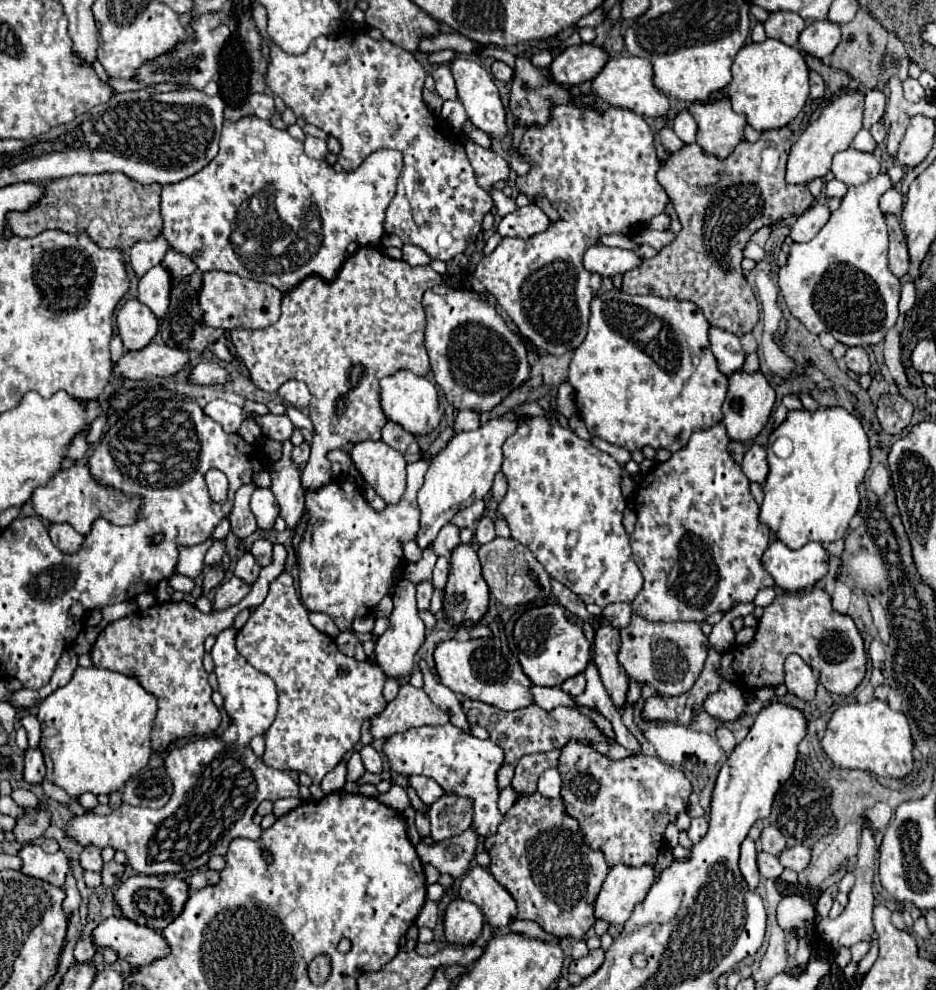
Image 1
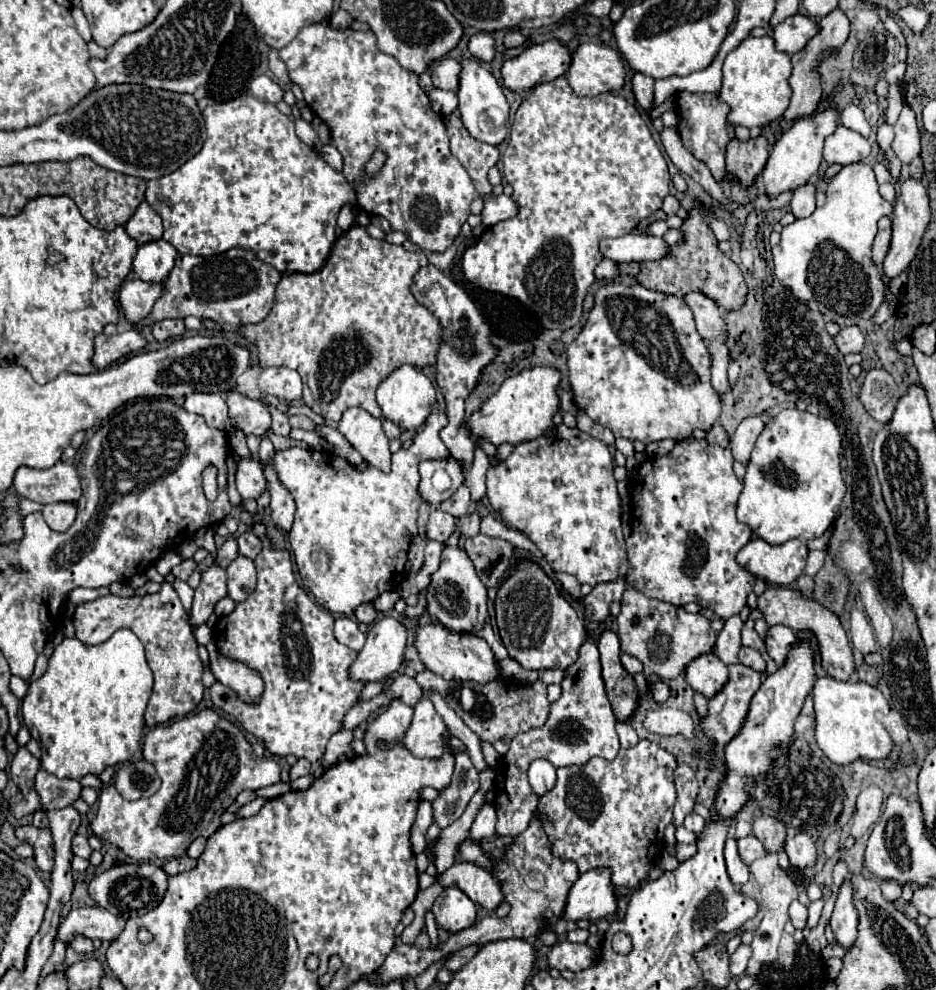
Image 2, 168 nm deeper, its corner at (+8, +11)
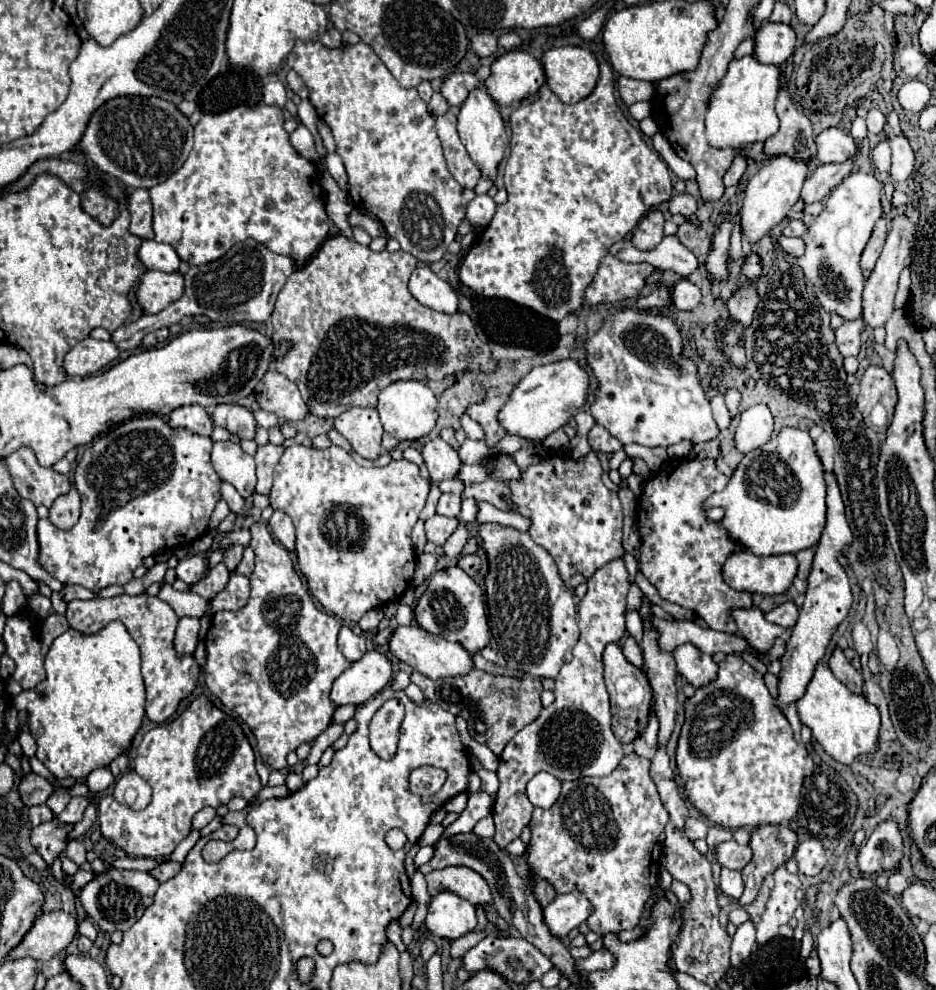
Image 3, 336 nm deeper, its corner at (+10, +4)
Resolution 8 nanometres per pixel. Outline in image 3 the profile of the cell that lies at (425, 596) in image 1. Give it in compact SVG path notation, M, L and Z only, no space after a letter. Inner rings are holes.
M418 520L414 530L412 530L412 544L416 554L422 554L422 548L426 544L426 534L424 534L424 520Z

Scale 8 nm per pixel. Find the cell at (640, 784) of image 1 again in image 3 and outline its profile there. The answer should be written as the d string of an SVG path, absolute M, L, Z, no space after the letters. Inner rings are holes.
M630 754L624 756L620 766L604 778L580 778L562 784L562 794L548 810L534 808L530 828L532 838L526 850L526 866L538 878L554 886L556 894L582 892L592 904L592 912L586 920L588 928L600 936L608 932L632 930L638 926L646 902L654 890L658 890L664 826L668 812L660 804L656 786L648 774L650 760Z

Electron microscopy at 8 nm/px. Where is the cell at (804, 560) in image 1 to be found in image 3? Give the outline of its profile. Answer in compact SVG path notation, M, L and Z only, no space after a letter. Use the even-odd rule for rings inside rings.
M738 550L726 558L726 562L722 566L722 578L730 588L734 588L738 592L750 592L750 594L758 592L764 596L774 596L774 594L786 592L792 586L796 570L798 570L798 562L792 554L778 554L778 556L762 558L748 550Z

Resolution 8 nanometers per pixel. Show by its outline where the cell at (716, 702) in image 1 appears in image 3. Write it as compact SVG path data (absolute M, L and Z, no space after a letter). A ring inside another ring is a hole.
M680 644L674 648L674 658L678 672L694 686L700 688L708 682L712 682L718 674L718 664L712 660L712 656L702 654L694 644Z

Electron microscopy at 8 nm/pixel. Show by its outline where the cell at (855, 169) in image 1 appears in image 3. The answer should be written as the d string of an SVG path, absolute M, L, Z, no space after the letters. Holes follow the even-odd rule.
M826 128L816 136L818 160L828 162L844 162L856 154L856 142L852 136L842 132L840 128Z

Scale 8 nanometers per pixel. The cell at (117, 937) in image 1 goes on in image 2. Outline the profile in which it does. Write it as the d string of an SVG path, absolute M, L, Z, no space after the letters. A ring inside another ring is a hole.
M94 905L72 909L60 923L56 939L70 943L76 935L84 935L100 941L114 941L124 931L126 921L110 911Z

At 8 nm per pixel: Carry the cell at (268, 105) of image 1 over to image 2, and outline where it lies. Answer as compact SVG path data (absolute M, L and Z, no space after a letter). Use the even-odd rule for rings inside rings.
M260 75L260 77L254 77L250 81L250 91L256 99L262 99L262 101L268 101L268 103L278 103L282 99L282 87L272 81L270 77L266 75Z

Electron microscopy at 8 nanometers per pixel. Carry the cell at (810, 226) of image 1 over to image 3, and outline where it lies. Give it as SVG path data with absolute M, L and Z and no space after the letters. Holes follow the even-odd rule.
M854 158L846 160L846 162L840 162L840 164L820 164L814 174L810 174L802 186L802 200L806 204L810 202L816 202L816 200L822 200L824 196L830 194L832 188L836 188L842 178L846 178L852 168L854 168Z

